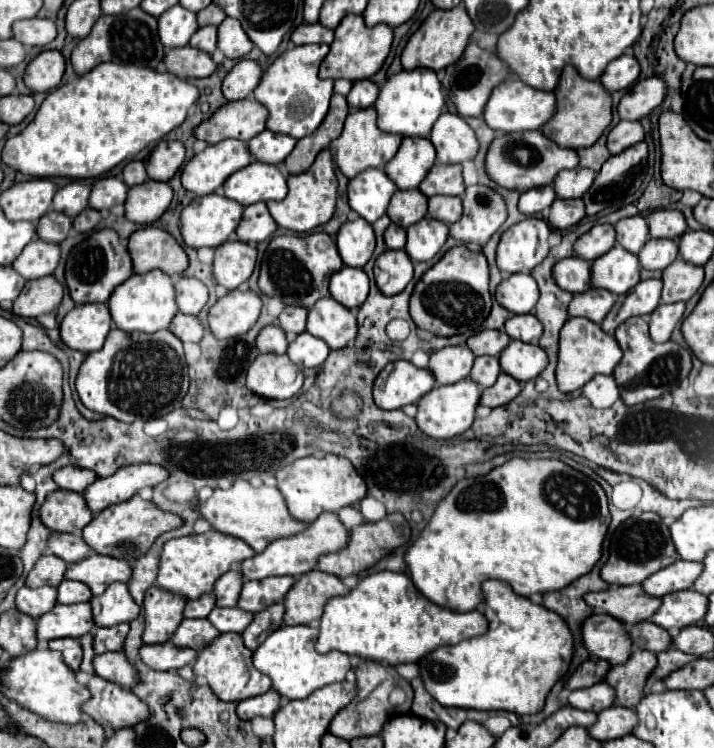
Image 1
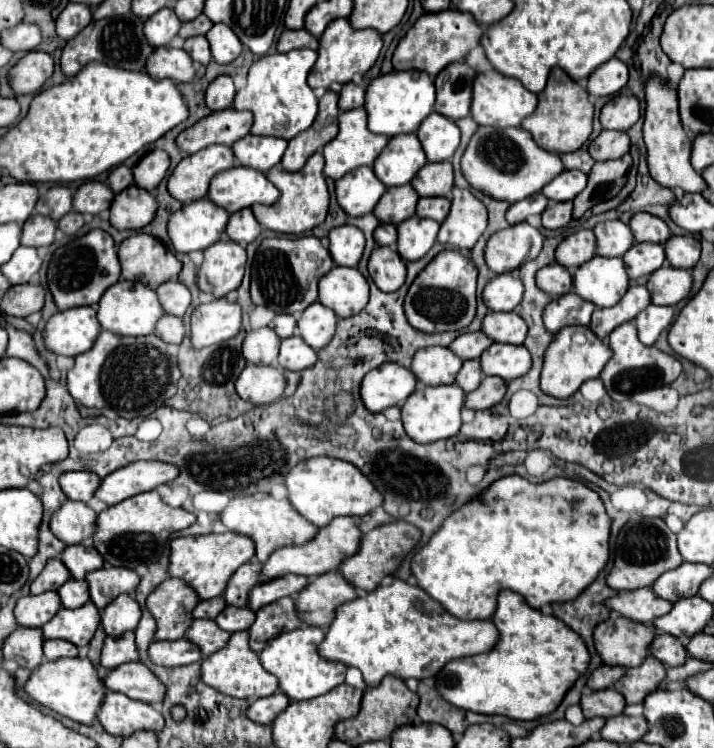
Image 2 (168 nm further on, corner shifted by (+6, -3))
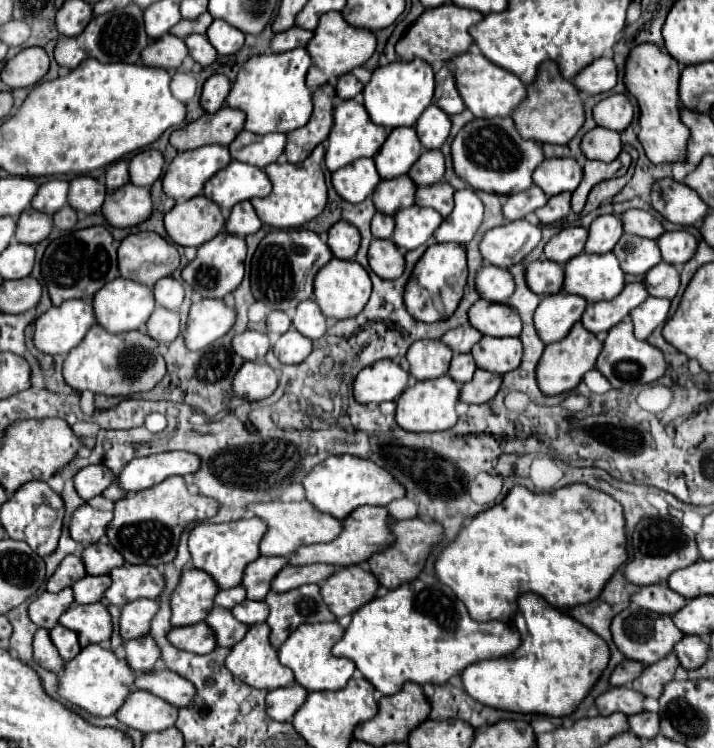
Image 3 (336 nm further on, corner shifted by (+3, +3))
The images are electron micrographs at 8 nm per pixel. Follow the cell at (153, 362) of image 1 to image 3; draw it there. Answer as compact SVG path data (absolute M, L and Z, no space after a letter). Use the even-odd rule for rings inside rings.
M93 325L85 339L69 351L63 363L63 377L75 391L91 391L107 397L127 397L133 393L151 391L163 377L167 365L161 355L159 343L145 331L109 333L101 325Z

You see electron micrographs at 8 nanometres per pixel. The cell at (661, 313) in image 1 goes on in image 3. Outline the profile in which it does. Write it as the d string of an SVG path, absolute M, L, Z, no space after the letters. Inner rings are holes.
M649 297L645 303L635 307L635 311L631 311L631 319L635 325L637 339L647 339L655 331L655 327L665 323L669 307L671 307L669 299L659 297Z

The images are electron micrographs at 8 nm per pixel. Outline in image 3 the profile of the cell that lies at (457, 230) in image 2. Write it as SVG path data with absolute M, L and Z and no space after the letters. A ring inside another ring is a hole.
M473 189L455 191L455 209L435 231L437 243L455 241L467 245L483 223L483 203Z

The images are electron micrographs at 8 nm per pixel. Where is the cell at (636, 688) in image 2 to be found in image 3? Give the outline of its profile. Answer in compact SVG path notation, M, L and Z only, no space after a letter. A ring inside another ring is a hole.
M669 653L665 655L665 659L659 659L653 665L645 665L643 673L637 677L637 681L631 683L631 687L645 697L659 697L663 691L663 685L673 679L677 667L679 667L677 657Z

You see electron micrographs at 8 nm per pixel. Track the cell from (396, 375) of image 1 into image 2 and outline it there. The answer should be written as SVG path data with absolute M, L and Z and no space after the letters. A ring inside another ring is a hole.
M382 363L372 369L360 385L360 397L368 411L380 413L386 407L402 405L416 387L416 377L410 369L398 363Z

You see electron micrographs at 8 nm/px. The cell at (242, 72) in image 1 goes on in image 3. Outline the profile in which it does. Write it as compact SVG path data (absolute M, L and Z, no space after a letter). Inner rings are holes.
M211 75L201 93L201 105L207 113L215 113L225 105L225 99L231 91L231 81L225 75Z

